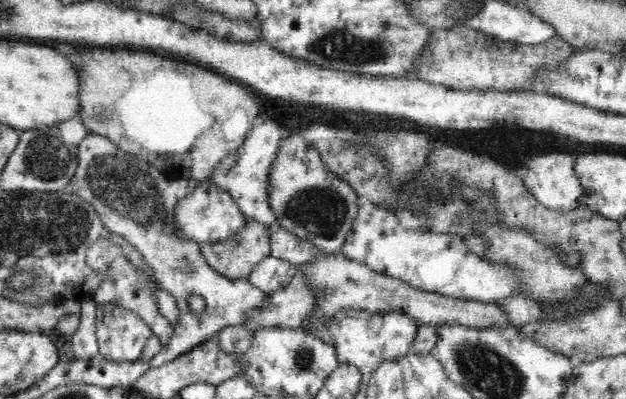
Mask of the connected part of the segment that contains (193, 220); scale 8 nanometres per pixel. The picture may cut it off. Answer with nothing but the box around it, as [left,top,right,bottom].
[173,178,248,245]

